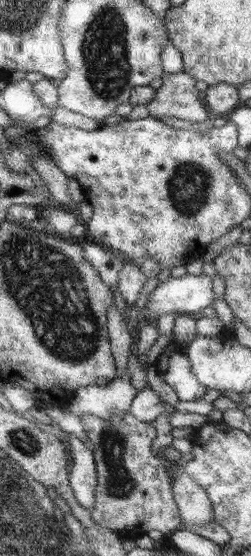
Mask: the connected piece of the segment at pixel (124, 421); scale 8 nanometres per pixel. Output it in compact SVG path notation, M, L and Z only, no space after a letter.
M130 411L107 420L93 415L81 419L94 454L98 482L95 504L86 514L99 529L110 529L122 538L131 539L153 529L166 536L181 529L183 521L172 493L174 472L165 458L151 450L156 427L139 421Z

